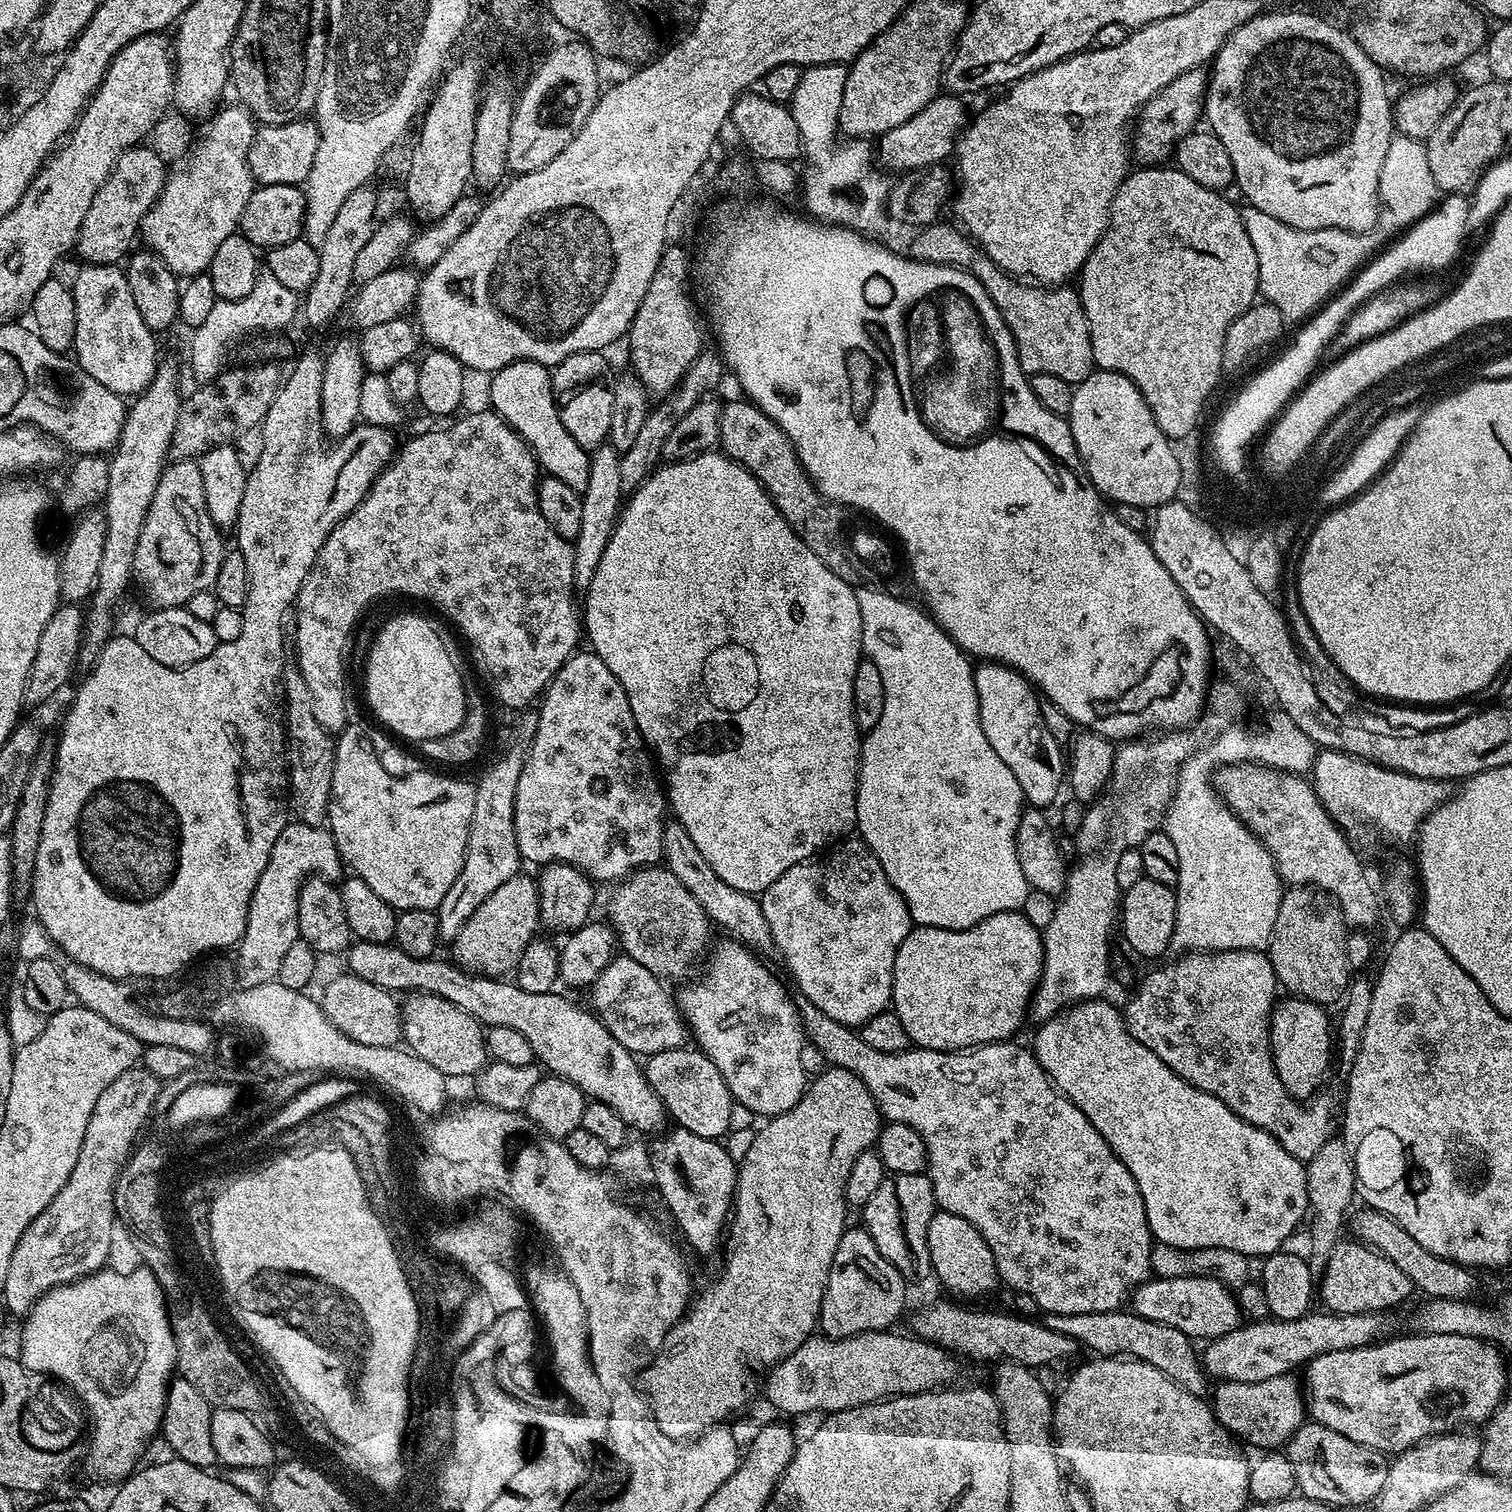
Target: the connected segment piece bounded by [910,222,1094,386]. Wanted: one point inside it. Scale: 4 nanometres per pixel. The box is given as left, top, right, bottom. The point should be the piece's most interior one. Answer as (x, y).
(1048, 324)

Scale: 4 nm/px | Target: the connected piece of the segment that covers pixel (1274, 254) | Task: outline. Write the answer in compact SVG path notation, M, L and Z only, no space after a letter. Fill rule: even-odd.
M1403 134L1393 135L1390 150L1386 150L1386 162L1382 162L1378 190L1380 220L1370 232L1347 232L1337 228L1298 230L1294 226L1286 226L1286 222L1278 222L1278 218L1270 218L1270 214L1257 208L1240 208L1242 226L1246 226L1246 234L1250 234L1250 243L1254 245L1254 254L1258 254L1259 295L1267 303L1278 306L1285 321L1307 321L1393 237L1437 207L1436 199L1441 199L1442 193L1438 182L1434 182L1434 174L1430 174L1426 147L1419 139Z

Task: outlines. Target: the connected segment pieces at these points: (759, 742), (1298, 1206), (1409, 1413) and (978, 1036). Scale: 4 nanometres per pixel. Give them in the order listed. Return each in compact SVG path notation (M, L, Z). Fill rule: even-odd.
M719 450L703 452L688 460L668 462L657 467L644 484L627 497L626 503L621 507L610 542L606 546L606 550L602 550L602 562L598 562L598 570L594 570L594 578L583 596L585 602L588 603L589 616L586 616L583 621L582 628L586 633L586 640L592 643L589 644L591 651L595 652L598 658L602 658L602 662L606 662L606 666L610 666L610 674L614 674L614 678L618 678L618 682L622 682L622 690L626 690L626 698L630 698L630 710L634 710L634 722L638 726L645 744L648 745L655 763L662 769L662 780L666 785L666 800L670 805L671 815L672 812L676 815L673 817L686 830L686 834L690 834L694 846L698 846L702 858L706 858L706 862L710 862L714 874L718 874L718 878L722 878L722 882L734 886L734 890L759 894L767 890L775 880L782 878L782 874L786 874L786 870L790 870L790 866L803 860L812 859L821 850L845 839L855 829L856 784L860 781L862 733L854 718L854 674L858 670L864 651L862 610L858 610L856 588L852 584L842 582L842 578L838 578L838 574L833 574L826 566L826 562L822 562L822 558L818 558L818 554L814 554L814 550L810 550L810 546L806 546L806 542L802 542L802 538L798 538L796 531L788 525L786 518L782 518L776 504L769 498L768 491L758 482L758 478L754 478L754 474L750 474L750 470L746 470ZM732 727L736 727L736 736L734 733L728 732Z
M1104 998L1082 1000L1079 1004L1074 1004L1043 1021L1037 1028L1040 1029L1037 1030L1032 1044L1030 1043L1036 1061L1042 1066L1044 1073L1051 1078L1057 1090L1062 1092L1067 1100L1074 1102L1074 1106L1078 1106L1078 1110L1082 1110L1086 1118L1090 1118L1094 1130L1098 1130L1098 1134L1106 1138L1110 1150L1114 1150L1114 1154L1118 1154L1126 1170L1134 1174L1134 1182L1138 1182L1138 1194L1142 1194L1142 1206L1146 1206L1146 1222L1150 1226L1155 1243L1179 1248L1226 1246L1226 1250L1238 1250L1238 1254L1249 1258L1255 1258L1255 1256L1267 1258L1287 1245L1284 1243L1291 1238L1292 1231L1299 1226L1304 1212L1306 1216L1309 1211L1305 1161L1294 1158L1294 1154L1289 1154L1266 1130L1238 1118L1238 1114L1234 1114L1234 1110L1230 1110L1226 1102L1214 1098L1214 1094L1206 1094L1206 1090L1198 1090L1190 1086L1190 1082L1174 1074L1174 1070L1170 1070L1170 1066L1166 1066L1166 1062L1162 1062L1162 1058L1154 1054L1154 1050L1146 1050L1146 1046L1142 1046L1142 1042L1138 1042L1138 1038L1130 1034L1121 1009L1107 1004Z
M1433 1332L1427 1334L1416 1334L1420 1336L1396 1336L1393 1340L1381 1339L1379 1342L1373 1342L1362 1346L1361 1348L1351 1348L1350 1350L1334 1350L1333 1352L1324 1352L1318 1358L1308 1361L1306 1365L1306 1371L1302 1376L1302 1384L1306 1389L1306 1412L1309 1417L1315 1423L1321 1424L1322 1426L1330 1426L1330 1430L1338 1430L1338 1434L1342 1434L1346 1438L1350 1438L1350 1442L1358 1442L1362 1446L1370 1446L1374 1450L1385 1454L1399 1454L1407 1450L1407 1448L1413 1448L1420 1440L1425 1440L1427 1436L1439 1436L1442 1432L1450 1432L1453 1430L1463 1429L1465 1426L1472 1426L1468 1424L1480 1424L1483 1425L1485 1422L1491 1420L1492 1415L1496 1413L1496 1407L1500 1405L1501 1400L1504 1399L1505 1392L1509 1391L1510 1384L1508 1384L1508 1372L1504 1369L1504 1360L1500 1357L1501 1349L1497 1345L1486 1341L1479 1340L1473 1336L1459 1336L1458 1334L1434 1334Z
M1023 911L1002 912L970 926L966 930L946 930L945 928L913 927L902 946L898 946L898 954L894 958L894 974L892 975L892 1002L891 1011L902 1022L904 1032L915 1047L926 1050L942 1050L943 1052L959 1052L961 1048L977 1048L979 1044L994 1044L1008 1042L1024 1024L1024 1016L1029 1015L1032 997L1036 985L1040 982L1040 975L1044 969L1044 938L1041 929L1030 926Z

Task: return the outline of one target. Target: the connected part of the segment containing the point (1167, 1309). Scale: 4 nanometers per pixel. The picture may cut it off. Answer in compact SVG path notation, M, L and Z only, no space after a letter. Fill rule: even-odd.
M1205 1276L1149 1278L1132 1292L1130 1308L1142 1318L1174 1326L1174 1330L1182 1330L1182 1334L1191 1336L1196 1342L1217 1340L1219 1336L1225 1336L1230 1334L1230 1330L1239 1328L1242 1323L1240 1303L1236 1301L1233 1289Z

